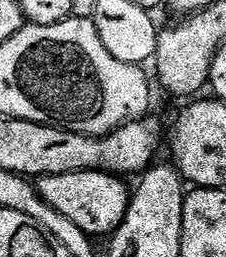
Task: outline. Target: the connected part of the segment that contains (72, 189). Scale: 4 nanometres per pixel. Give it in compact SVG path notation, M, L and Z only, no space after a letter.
M82 169L61 175L40 177L37 181L39 197L49 207L81 229L91 239L106 238L125 219L125 211L131 202L132 190L122 176L104 173L98 169Z

